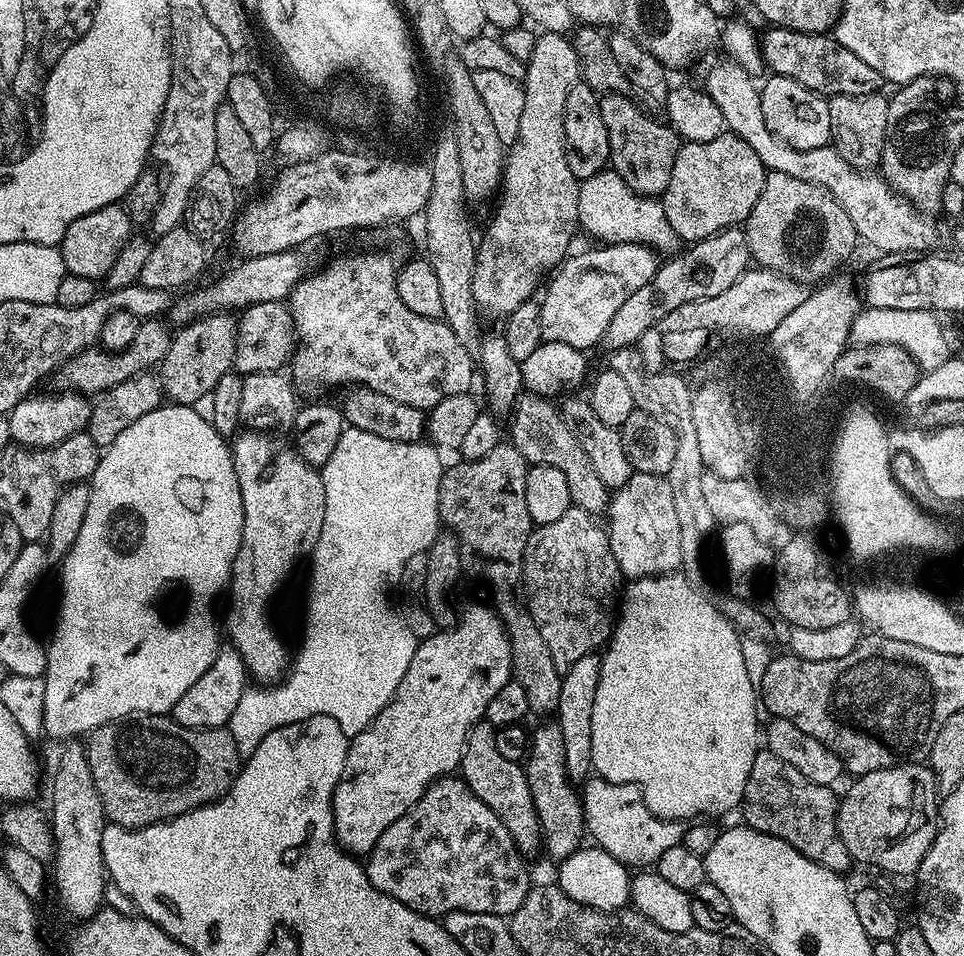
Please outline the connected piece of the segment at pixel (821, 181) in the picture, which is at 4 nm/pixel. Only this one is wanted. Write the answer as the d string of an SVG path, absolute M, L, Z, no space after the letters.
M735 62L720 64L716 73L706 83L706 91L724 115L727 129L742 138L762 162L768 172L790 174L792 178L802 178L804 182L814 182L830 194L846 210L850 222L854 222L857 237L868 244L873 244L880 254L907 254L919 252L928 254L933 251L932 243L936 240L936 232L927 228L920 220L912 217L913 209L907 200L889 187L888 181L872 170L861 170L850 166L842 154L829 146L818 150L794 150L786 142L782 142L770 130L766 130L766 122L760 109L760 89L757 81L752 81L749 69L740 67Z

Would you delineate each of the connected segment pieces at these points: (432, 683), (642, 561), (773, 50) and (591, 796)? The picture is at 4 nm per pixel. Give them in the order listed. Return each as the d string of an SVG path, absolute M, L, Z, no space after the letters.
M487 603L485 604L470 605L465 612L463 609L459 613L453 628L437 631L435 633L437 636L432 636L429 640L421 639L417 643L414 658L410 658L410 670L406 670L402 682L398 682L398 690L394 694L392 701L372 719L370 726L366 730L362 730L356 736L351 737L344 769L340 775L338 786L332 795L332 829L336 831L337 844L345 852L357 858L371 852L378 842L378 838L382 838L382 834L386 831L386 826L390 826L390 822L394 822L398 818L405 816L418 802L418 798L422 798L425 790L436 780L439 780L441 776L455 773L459 769L460 759L464 753L466 738L470 734L470 730L479 720L484 719L484 711L486 710L486 706L490 706L490 698L494 698L494 694L498 694L498 690L502 690L502 686L506 686L506 682L513 679L512 651L510 650L510 642L508 641L508 632L504 629L504 624L500 620L500 617L496 615L495 611Z
M633 471L632 477L611 493L606 509L606 531L610 550L620 567L620 575L625 581L641 580L647 576L664 576L676 572L684 563L682 537L678 531L678 513L674 510L674 498L670 494L667 476L655 476Z
M775 26L767 29L769 32L759 41L760 55L763 63L768 64L768 72L794 78L802 86L821 96L862 96L880 92L886 81L874 66L868 66L846 46L842 46L835 38L824 34L804 34L799 38L797 33L789 32L787 28Z
M596 774L583 781L584 826L595 847L606 850L629 869L644 870L654 866L670 846L678 846L684 839L683 820L663 820L646 806L644 795L634 784L615 784Z

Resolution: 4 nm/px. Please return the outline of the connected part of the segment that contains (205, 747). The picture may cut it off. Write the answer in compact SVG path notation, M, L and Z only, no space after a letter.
M168 714L139 715L114 724L103 724L87 737L86 751L98 798L102 798L104 815L111 823L123 828L145 828L151 824L162 824L222 799L232 789L242 767L240 751L234 746L234 738L227 727L187 728Z

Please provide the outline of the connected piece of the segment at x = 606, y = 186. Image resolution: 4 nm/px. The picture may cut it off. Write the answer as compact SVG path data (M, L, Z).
M605 170L580 181L580 228L604 244L645 244L666 232L665 208L655 197L643 196L626 186L617 172Z

